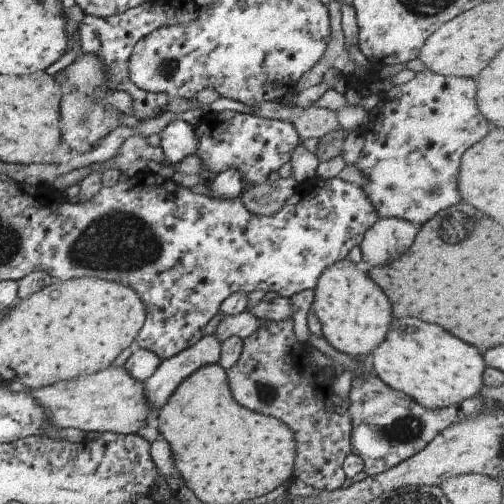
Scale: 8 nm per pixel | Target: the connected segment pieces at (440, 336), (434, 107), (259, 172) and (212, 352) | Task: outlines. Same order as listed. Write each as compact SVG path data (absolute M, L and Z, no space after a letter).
M414 318L392 320L388 334L369 357L372 370L390 388L412 396L426 408L446 408L479 394L487 367L482 354L466 342L444 332L440 326Z
M428 69L416 73L409 82L381 93L377 105L369 111L369 120L361 132L365 146L354 165L359 173L360 186L376 209L378 218L399 218L419 228L444 208L462 201L458 192L462 156L468 148L488 136L492 129L492 124L477 106L476 95L475 78L446 77Z
M232 110L218 112L215 116L205 114L194 126L194 134L198 138L198 150L194 155L202 160L202 170L220 174L232 168L240 172L246 187L268 183L268 176L290 162L294 149L302 143L296 128L286 120Z
M210 334L200 338L194 346L163 360L158 370L145 380L146 400L154 410L161 409L185 378L200 370L200 367L219 364L220 353L220 340L216 338L216 334Z

